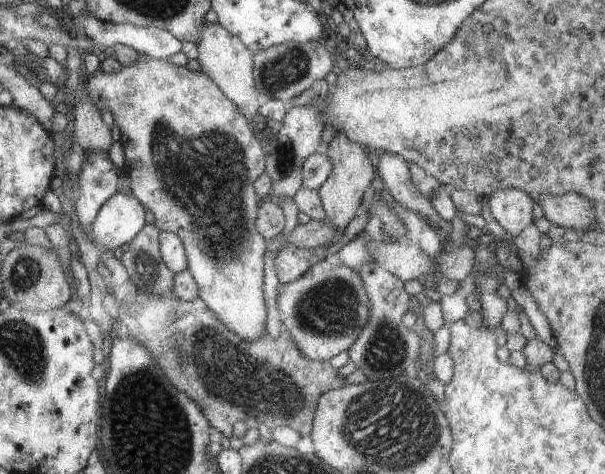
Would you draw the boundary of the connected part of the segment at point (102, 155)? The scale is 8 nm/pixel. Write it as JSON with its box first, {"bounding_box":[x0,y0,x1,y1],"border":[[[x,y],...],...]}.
{"bounding_box":[73,150,118,242],"border":[[[86,150],[80,157],[82,161],[77,173],[79,196],[73,204],[79,224],[93,242],[89,235],[92,218],[102,203],[116,193],[118,172],[112,169],[114,164],[105,151]]]}

